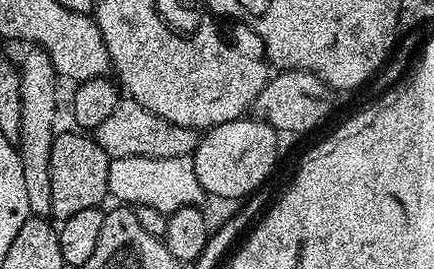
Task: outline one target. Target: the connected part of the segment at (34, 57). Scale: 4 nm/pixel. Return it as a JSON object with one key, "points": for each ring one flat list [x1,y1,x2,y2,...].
{"points":[[29,48,18,65,20,72,19,97,22,100,21,124,17,151,22,161,22,177,25,178,26,197,29,198,31,216,49,218,52,214,50,151,56,136,56,83,58,76,53,63,40,48]]}

